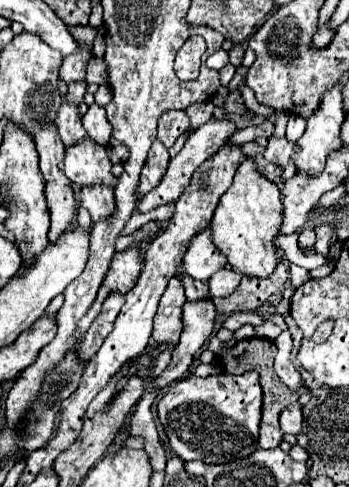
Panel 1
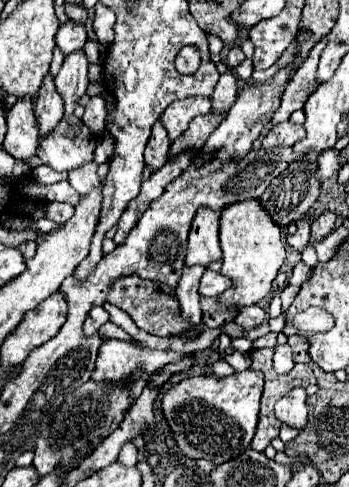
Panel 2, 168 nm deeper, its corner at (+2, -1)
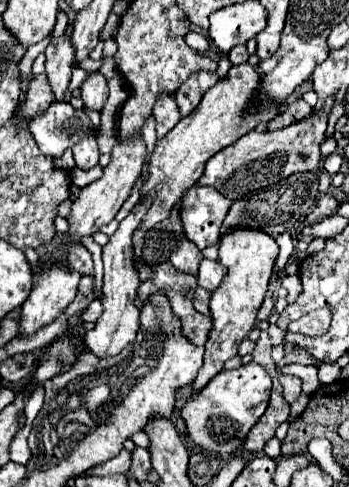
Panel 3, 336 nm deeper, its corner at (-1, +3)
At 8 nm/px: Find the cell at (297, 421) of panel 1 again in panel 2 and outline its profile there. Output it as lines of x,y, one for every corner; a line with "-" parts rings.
293,388
287,396
283,396
275,404
275,416
291,428
303,430
307,426
307,404
305,404
305,388

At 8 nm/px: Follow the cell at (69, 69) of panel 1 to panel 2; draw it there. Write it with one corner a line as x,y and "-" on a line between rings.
69,20
65,26
59,28
59,32
55,36
55,42
61,48
63,56
69,56
73,52
83,50
83,46
87,42
87,32
85,32
83,26
79,26
79,24
75,24
75,22

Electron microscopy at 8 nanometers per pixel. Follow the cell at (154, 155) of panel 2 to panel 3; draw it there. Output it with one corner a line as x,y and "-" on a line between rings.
170,94
158,96
158,100
156,100
156,104
154,104
154,118
156,118
156,122
158,122
158,124
156,124
158,138
166,136
166,132
170,132
170,130
178,124
178,120
180,120
182,116
180,116
180,108
178,108
174,96
170,96

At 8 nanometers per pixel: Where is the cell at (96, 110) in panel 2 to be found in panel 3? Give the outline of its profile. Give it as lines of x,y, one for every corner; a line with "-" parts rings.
92,72
80,86
82,100
88,110
102,110
106,98
108,98
108,86
106,78
100,72

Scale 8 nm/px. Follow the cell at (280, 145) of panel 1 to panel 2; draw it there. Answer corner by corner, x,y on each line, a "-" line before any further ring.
289,120
277,124
265,138
263,138
263,148
273,148
273,146
283,146
283,148
291,148
295,146
299,140
305,138
305,128
297,126

